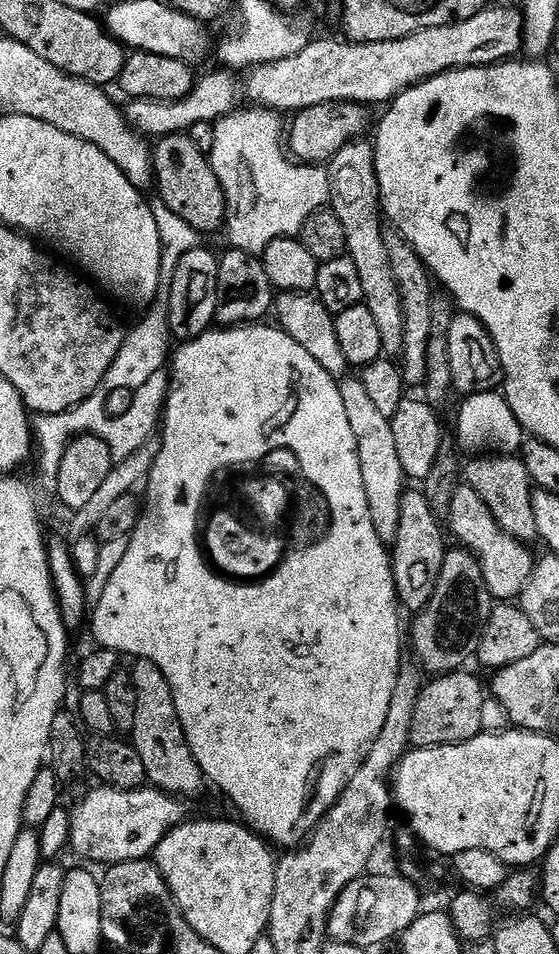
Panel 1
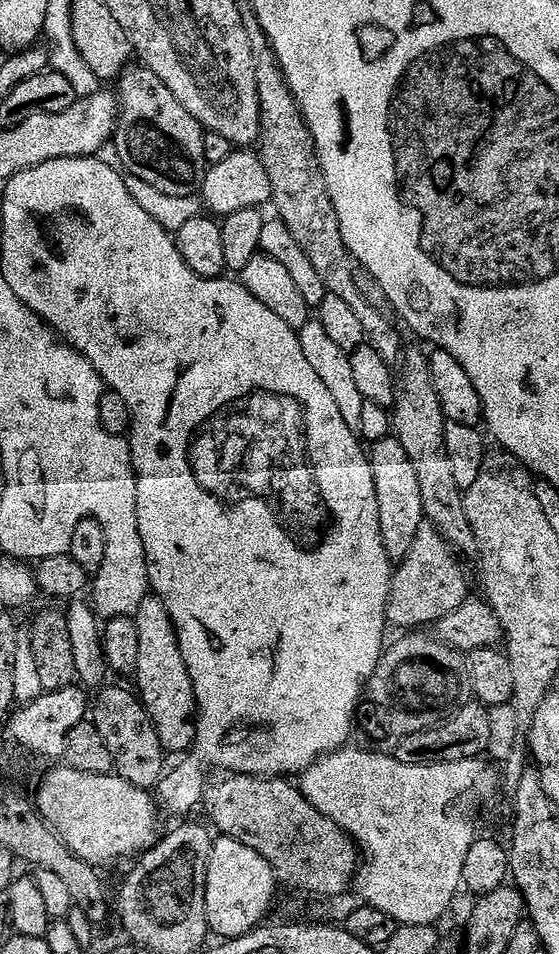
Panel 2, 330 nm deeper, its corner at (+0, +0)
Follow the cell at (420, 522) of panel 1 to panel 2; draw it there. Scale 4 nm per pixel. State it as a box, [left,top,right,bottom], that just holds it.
[369,436,425,564]

